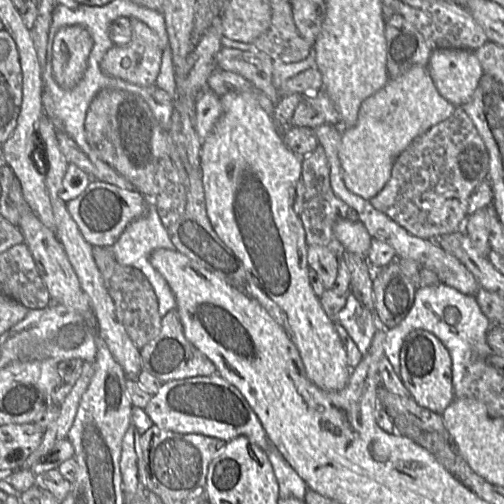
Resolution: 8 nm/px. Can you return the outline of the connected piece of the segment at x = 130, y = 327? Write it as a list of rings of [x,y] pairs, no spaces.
[[[116,258],[111,267],[106,267],[102,272],[102,276],[106,289],[114,301],[119,320],[136,347],[141,349],[158,334],[162,321],[158,300],[149,280],[139,269],[121,265]]]

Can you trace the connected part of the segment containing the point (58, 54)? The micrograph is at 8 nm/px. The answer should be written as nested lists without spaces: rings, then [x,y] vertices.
[[[63,26],[56,32],[52,44],[52,75],[62,89],[73,89],[80,82],[92,47],[91,33],[83,26]]]

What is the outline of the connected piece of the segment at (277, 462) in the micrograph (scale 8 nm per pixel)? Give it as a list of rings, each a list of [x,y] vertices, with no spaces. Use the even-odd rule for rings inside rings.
[[[269,438],[267,443],[269,450],[266,453],[273,466],[279,484],[280,499],[297,498],[303,500],[308,491],[307,484],[285,460]]]

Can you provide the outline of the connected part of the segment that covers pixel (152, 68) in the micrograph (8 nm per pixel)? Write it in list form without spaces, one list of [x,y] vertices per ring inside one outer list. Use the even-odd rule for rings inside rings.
[[[131,19],[131,41],[125,45],[113,46],[106,52],[101,61],[101,69],[108,75],[120,78],[139,86],[152,86],[156,83],[160,71],[163,50],[158,34],[144,22]]]

